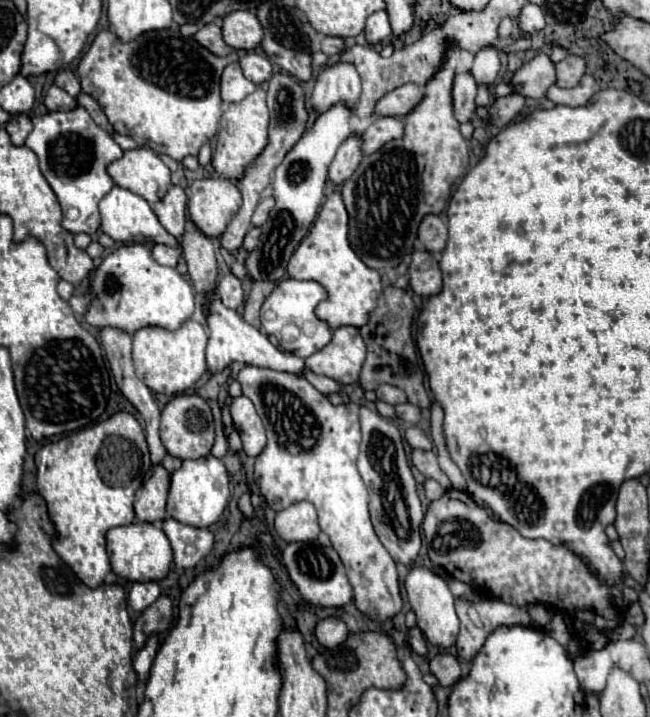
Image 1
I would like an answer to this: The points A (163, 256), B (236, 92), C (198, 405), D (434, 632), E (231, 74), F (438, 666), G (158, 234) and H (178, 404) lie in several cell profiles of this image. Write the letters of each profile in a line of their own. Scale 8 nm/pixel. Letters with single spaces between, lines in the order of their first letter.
A
B E
C H
D
F
G

